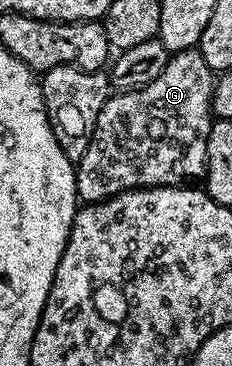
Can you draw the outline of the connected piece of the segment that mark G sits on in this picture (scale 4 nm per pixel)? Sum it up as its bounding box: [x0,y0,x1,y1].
[74,47,216,204]

